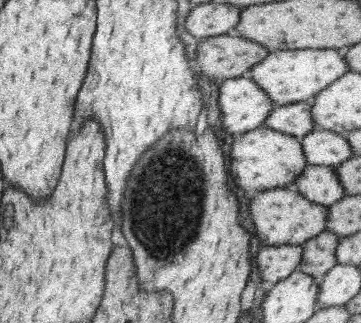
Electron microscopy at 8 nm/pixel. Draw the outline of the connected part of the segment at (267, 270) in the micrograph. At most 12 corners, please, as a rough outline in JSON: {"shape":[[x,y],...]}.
{"shape":[[302,245],[262,246],[256,265],[276,283],[297,269]]}

